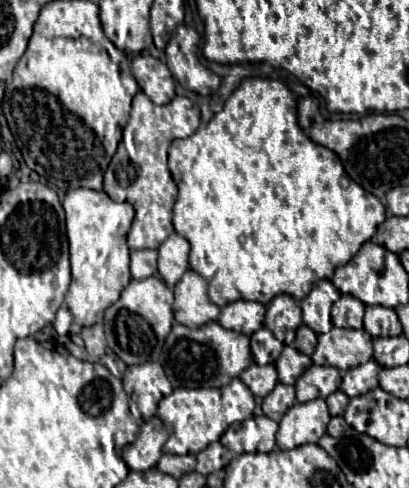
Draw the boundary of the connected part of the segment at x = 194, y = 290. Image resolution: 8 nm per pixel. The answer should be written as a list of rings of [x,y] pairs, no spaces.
[[[187,269],[175,285],[173,313],[176,322],[185,327],[201,327],[219,317],[219,307],[207,295],[207,283],[201,275]]]

